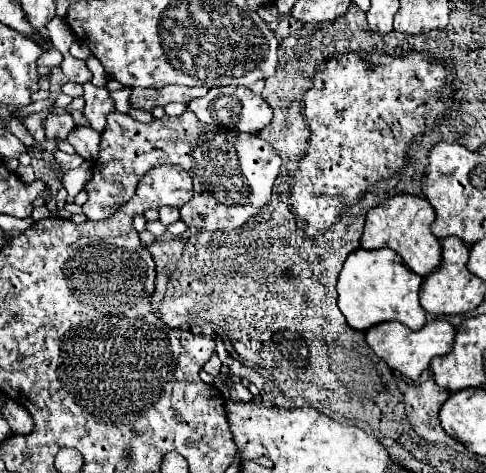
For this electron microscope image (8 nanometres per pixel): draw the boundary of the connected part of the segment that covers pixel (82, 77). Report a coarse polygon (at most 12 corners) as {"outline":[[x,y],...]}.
{"outline":[[63,54],[61,70],[69,82],[85,84],[93,78],[83,60]]}

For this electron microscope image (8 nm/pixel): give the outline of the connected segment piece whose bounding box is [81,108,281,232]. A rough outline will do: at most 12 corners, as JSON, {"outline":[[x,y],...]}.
{"outline":[[189,108],[147,124],[107,114],[89,198],[103,220],[157,164],[183,166],[197,230],[235,230],[281,166],[259,136]]}

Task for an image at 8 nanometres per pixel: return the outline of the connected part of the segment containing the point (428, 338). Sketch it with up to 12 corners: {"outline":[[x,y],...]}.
{"outline":[[431,320],[413,332],[375,324],[367,344],[391,370],[417,380],[453,350],[455,328]]}

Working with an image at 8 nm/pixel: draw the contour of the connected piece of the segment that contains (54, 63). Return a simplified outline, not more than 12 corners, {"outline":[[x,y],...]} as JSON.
{"outline":[[55,48],[43,52],[37,60],[39,66],[57,68],[61,54]]}

